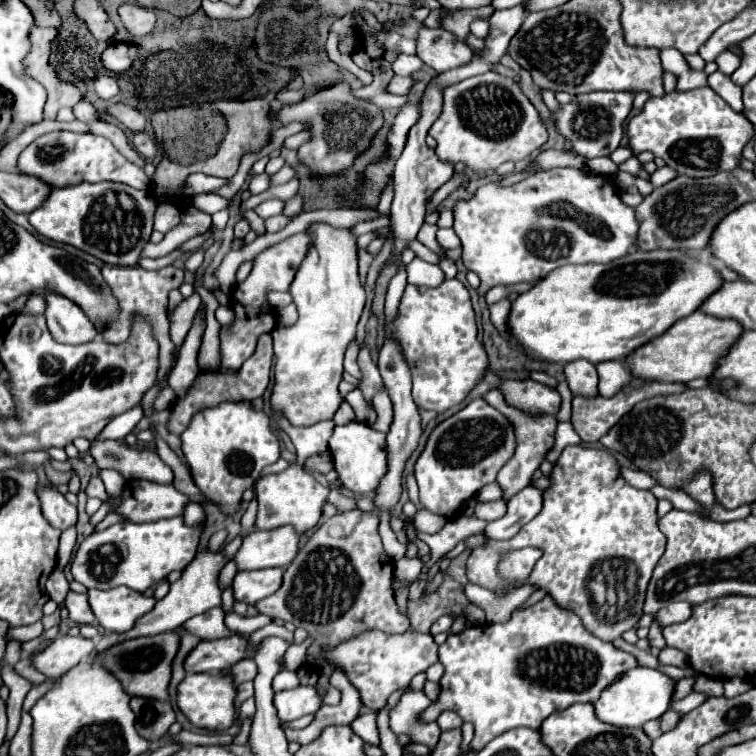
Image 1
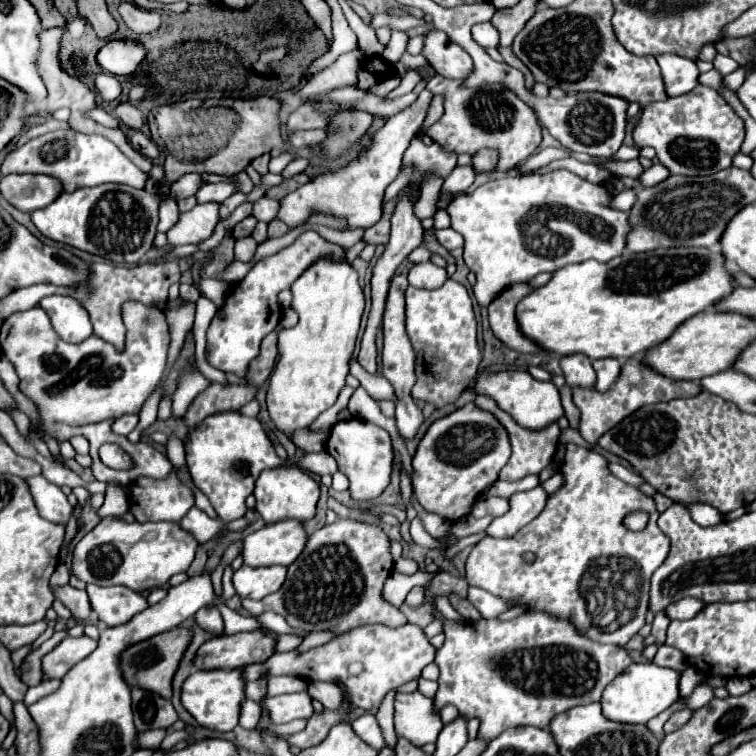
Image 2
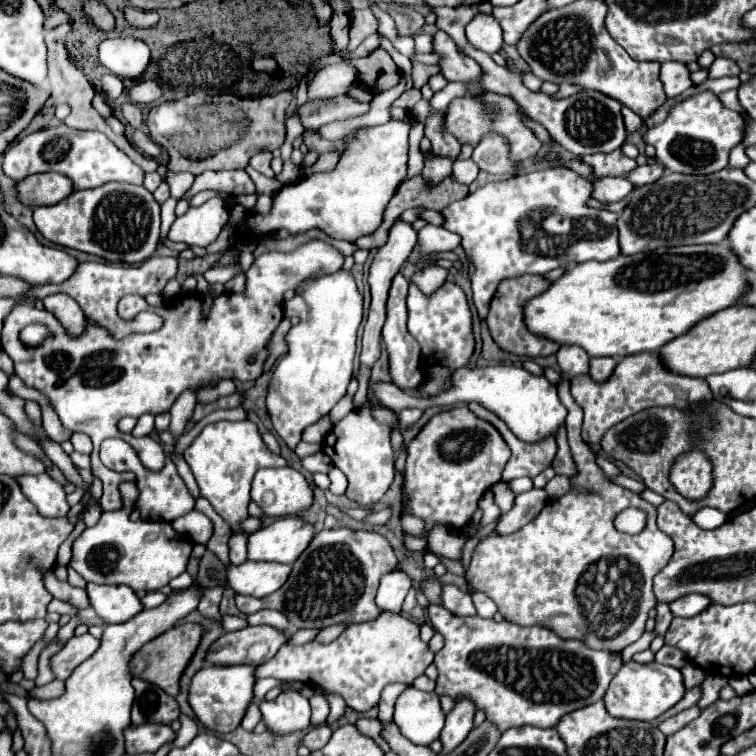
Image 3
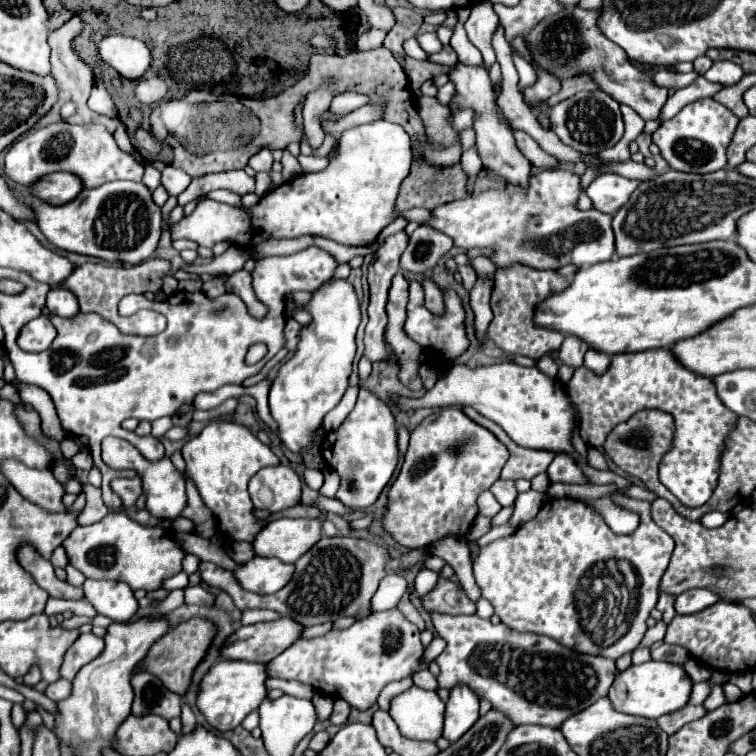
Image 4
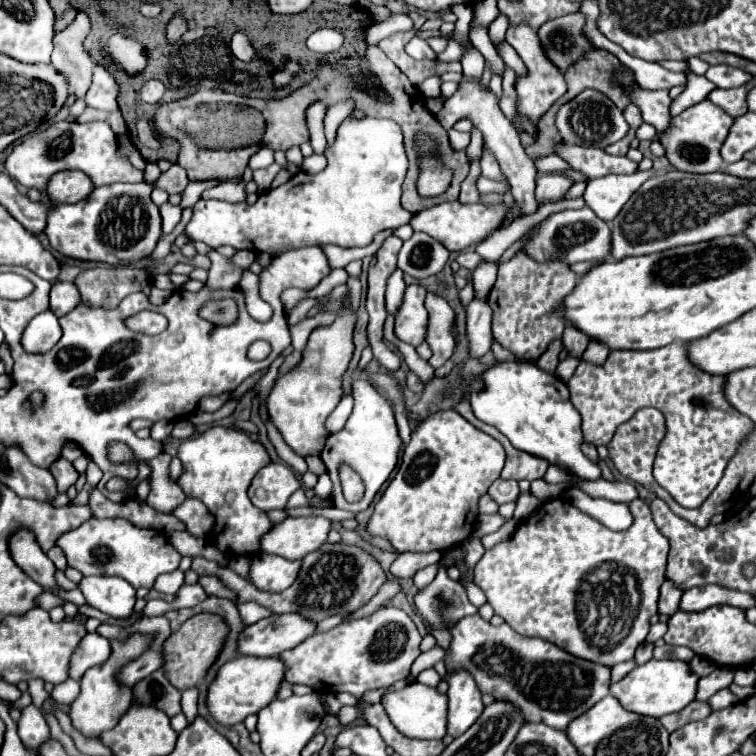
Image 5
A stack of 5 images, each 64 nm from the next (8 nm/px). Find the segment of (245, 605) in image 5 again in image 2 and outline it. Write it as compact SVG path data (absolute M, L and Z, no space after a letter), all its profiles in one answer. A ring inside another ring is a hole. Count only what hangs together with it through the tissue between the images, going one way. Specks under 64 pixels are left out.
M264 612L258 616L260 624L274 630L276 634L290 634L292 628L286 624L286 620L280 616L280 614L274 614L274 612Z

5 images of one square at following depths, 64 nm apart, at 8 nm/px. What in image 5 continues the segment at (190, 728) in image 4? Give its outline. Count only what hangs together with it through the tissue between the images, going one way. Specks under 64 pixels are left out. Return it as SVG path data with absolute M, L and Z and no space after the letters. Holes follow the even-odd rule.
M190 688L186 692L182 692L182 712L188 720L188 724L192 722L192 718L196 718L196 700L198 700L198 690L196 688Z

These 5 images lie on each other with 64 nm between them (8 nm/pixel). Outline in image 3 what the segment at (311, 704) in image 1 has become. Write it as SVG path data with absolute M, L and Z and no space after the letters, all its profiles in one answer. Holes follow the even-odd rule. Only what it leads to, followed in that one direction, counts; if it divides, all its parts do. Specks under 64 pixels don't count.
M282 692L274 700L262 700L260 712L268 730L278 734L296 732L310 726L308 698L298 692Z

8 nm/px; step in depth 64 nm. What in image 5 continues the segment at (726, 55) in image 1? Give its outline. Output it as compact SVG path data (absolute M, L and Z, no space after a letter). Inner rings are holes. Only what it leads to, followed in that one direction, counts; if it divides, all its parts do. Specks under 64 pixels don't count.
M716 64L708 68L706 78L714 82L718 88L736 88L740 84L746 84L752 76L740 68L732 68L728 64Z

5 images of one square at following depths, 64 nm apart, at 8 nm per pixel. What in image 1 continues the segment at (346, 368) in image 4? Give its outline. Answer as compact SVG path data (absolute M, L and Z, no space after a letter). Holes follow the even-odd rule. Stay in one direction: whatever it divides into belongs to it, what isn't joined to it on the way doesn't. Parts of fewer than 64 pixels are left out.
M312 222L308 226L310 248L306 258L302 260L296 278L290 286L290 294L298 308L298 322L286 328L274 328L270 334L274 338L274 356L276 356L276 384L270 396L274 408L282 410L292 426L312 426L322 420L332 420L334 412L342 404L342 396L338 392L338 384L342 380L342 360L348 342L356 334L356 324L360 320L364 308L364 286L358 280L358 244L352 228L334 228L324 222Z

